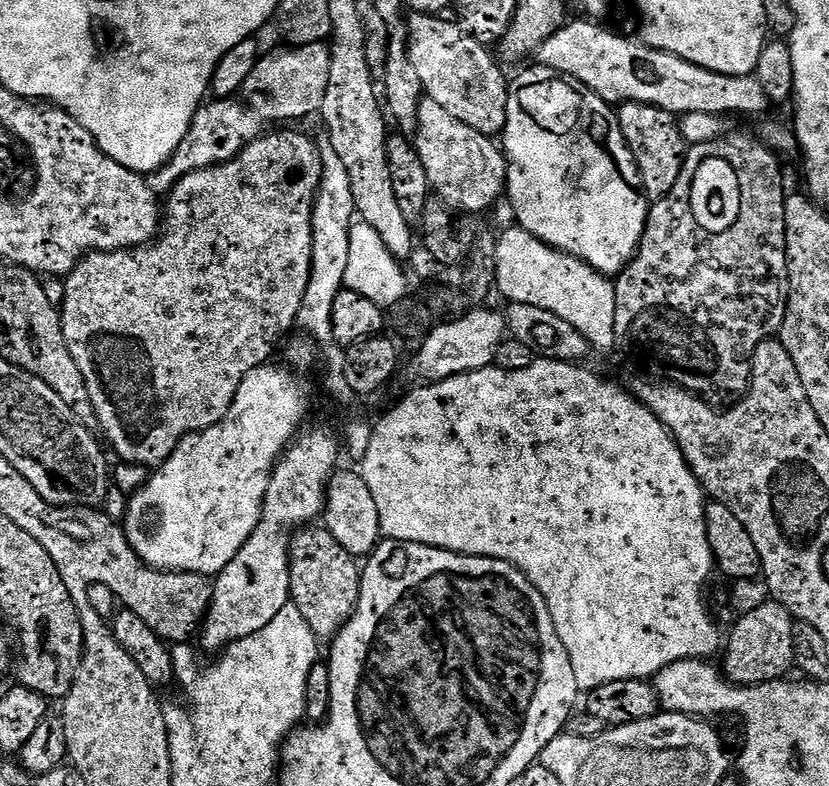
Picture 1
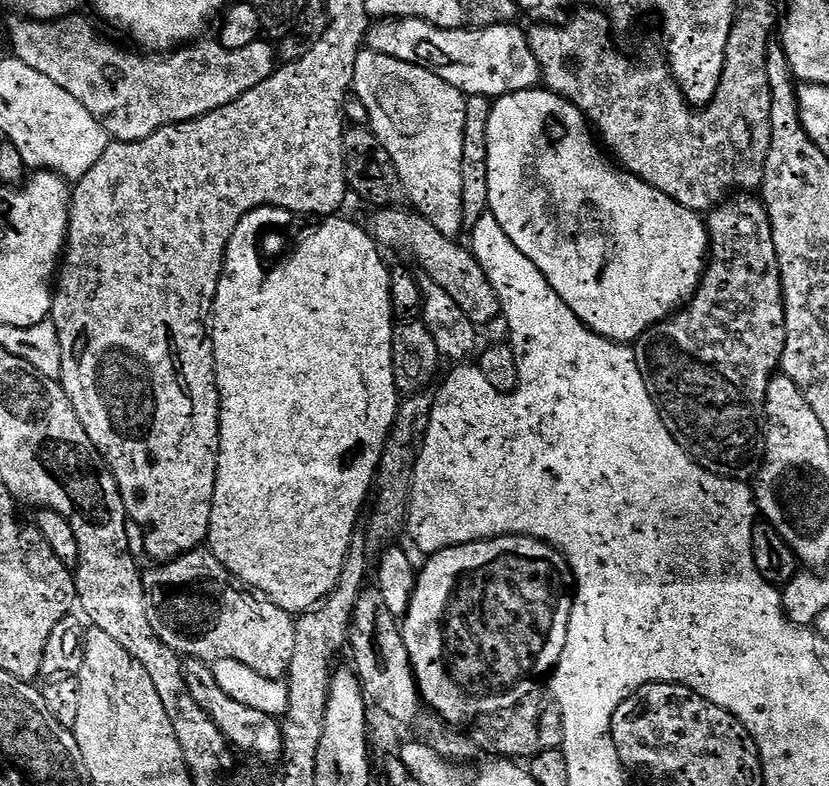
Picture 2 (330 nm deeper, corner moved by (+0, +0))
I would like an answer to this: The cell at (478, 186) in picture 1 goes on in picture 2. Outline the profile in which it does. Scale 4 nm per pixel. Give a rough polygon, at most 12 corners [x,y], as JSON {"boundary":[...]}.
{"boundary":[[362,50],[352,92],[444,236],[466,228],[466,97]]}

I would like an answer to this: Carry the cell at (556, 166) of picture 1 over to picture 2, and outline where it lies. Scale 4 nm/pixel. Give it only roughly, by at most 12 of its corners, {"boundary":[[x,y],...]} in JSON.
{"boundary":[[547,90],[493,103],[488,212],[591,332],[695,296],[701,213]]}

